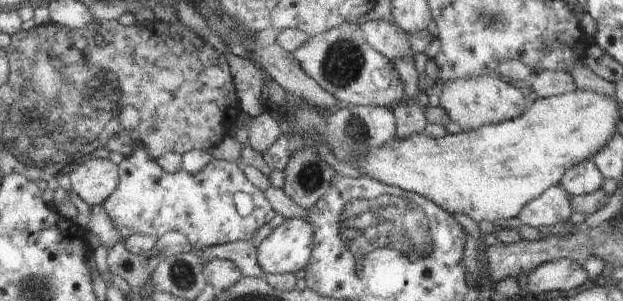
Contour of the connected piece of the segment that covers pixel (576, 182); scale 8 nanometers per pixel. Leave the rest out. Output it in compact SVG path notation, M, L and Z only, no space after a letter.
M585 159L568 168L559 184L569 195L586 195L602 188L604 176L591 159Z

